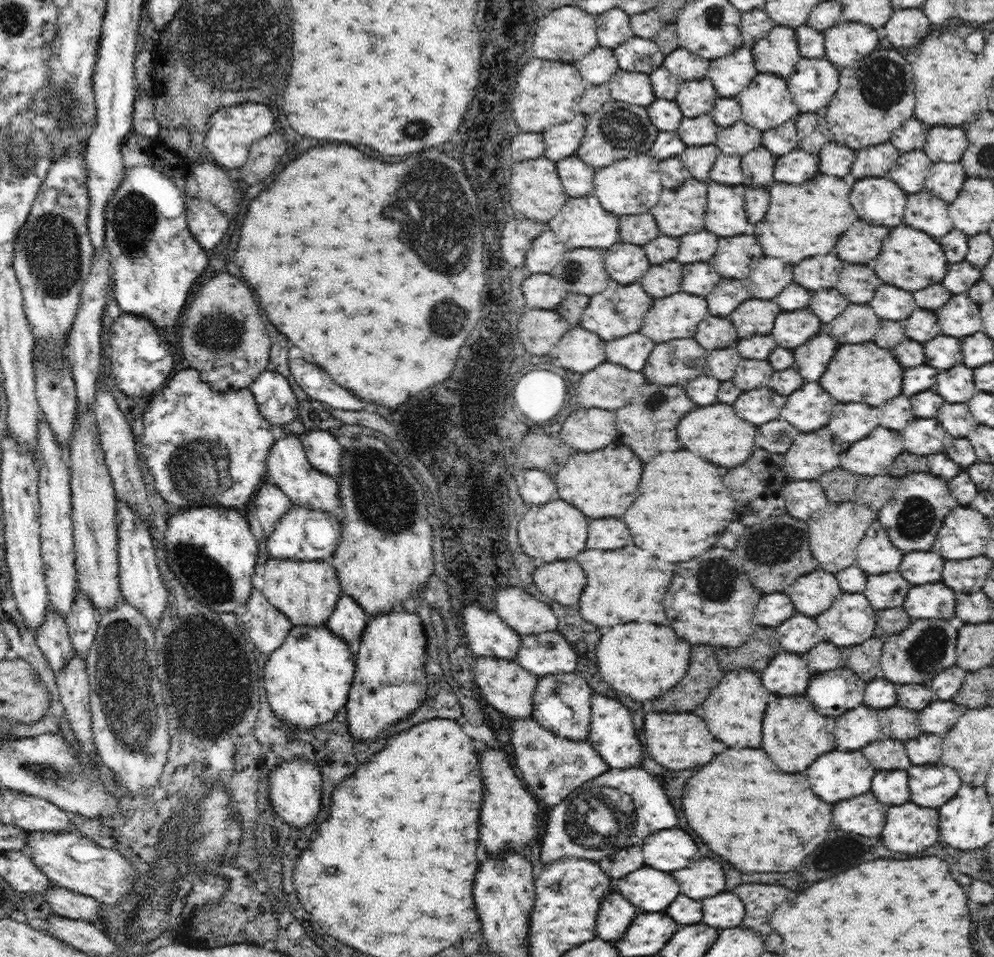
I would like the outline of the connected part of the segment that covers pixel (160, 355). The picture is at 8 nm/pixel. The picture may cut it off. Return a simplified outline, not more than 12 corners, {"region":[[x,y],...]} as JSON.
{"region":[[145,316],[110,329],[112,377],[146,401],[174,370],[170,345]]}

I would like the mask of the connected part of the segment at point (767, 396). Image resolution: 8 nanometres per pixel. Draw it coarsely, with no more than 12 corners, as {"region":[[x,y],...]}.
{"region":[[743,391],[736,414],[758,426],[780,418],[787,396]]}

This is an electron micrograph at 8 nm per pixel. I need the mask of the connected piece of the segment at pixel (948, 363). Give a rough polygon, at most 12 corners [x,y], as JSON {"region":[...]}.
{"region":[[940,334],[926,348],[926,362],[948,370],[962,362],[960,340]]}

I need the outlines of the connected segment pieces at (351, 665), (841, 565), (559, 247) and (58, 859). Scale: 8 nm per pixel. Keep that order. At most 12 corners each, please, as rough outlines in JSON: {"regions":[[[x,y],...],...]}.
{"regions":[[[292,626],[266,662],[272,712],[310,730],[344,709],[350,647]],[[855,499],[808,521],[818,566],[836,575],[856,562],[876,515]],[[548,224],[526,251],[525,268],[548,274],[566,256]],[[77,830],[29,832],[53,886],[114,906],[137,872]]]}

